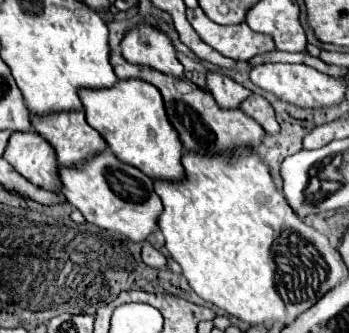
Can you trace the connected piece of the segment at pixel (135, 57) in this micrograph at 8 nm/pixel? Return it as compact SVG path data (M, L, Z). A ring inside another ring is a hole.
M132 28L122 40L122 54L134 66L148 66L162 74L184 78L184 68L176 58L174 46L156 28Z

